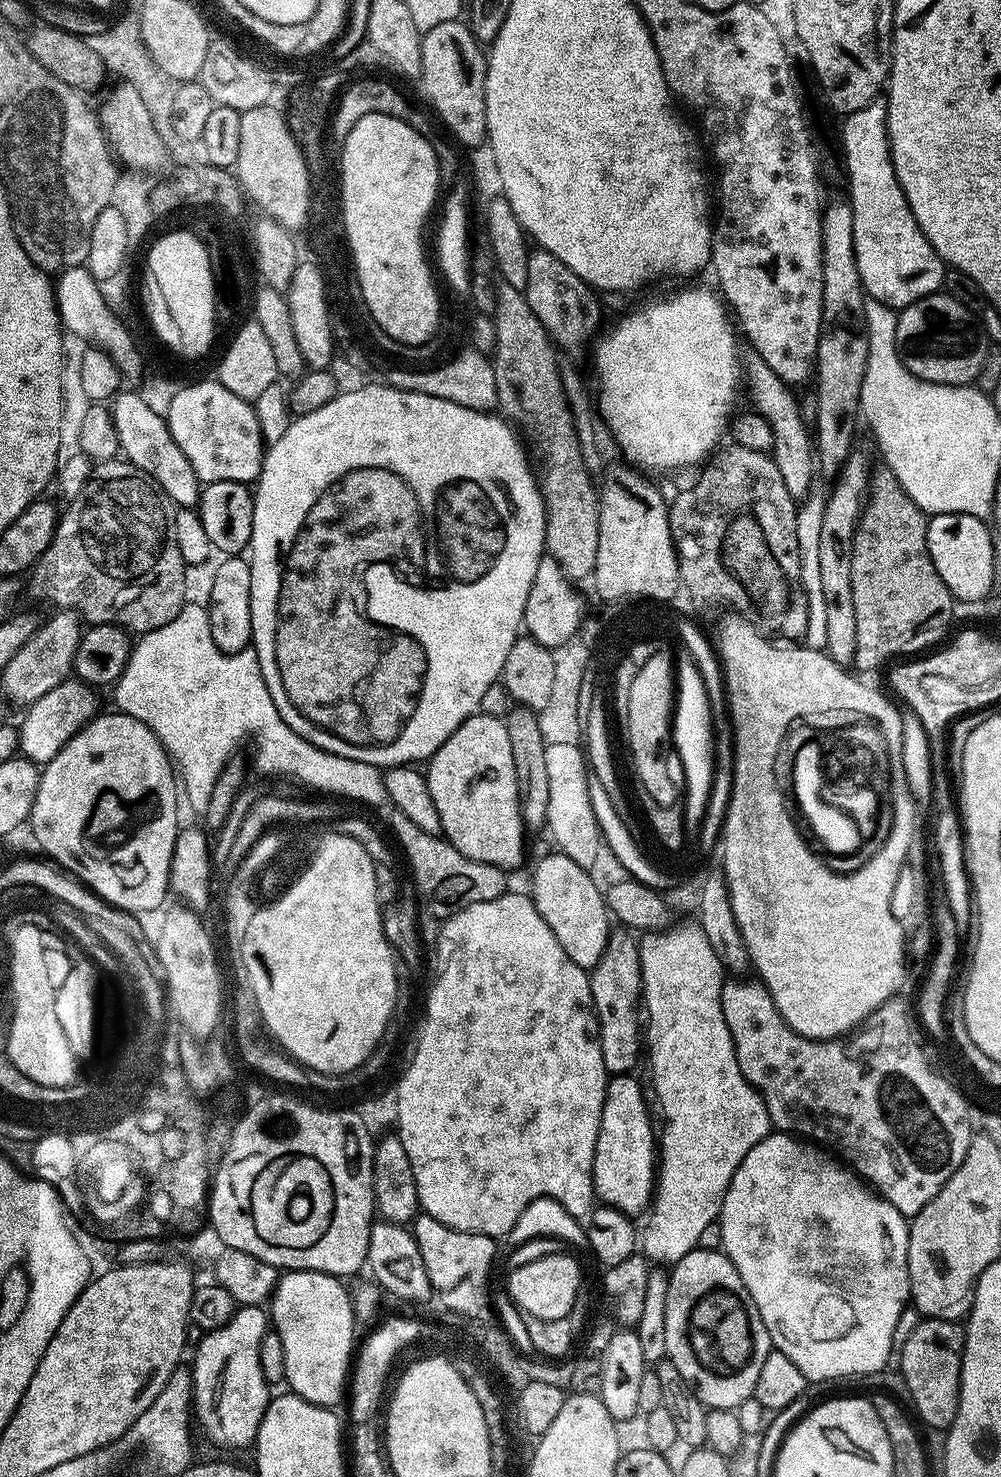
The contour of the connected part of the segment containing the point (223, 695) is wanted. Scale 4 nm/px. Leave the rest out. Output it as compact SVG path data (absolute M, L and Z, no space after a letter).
M185 603L182 611L170 622L166 622L166 626L158 626L158 630L150 630L143 633L133 643L132 653L126 662L124 672L114 685L116 691L115 707L121 712L125 712L127 716L138 718L138 722L142 722L146 726L152 728L152 733L160 739L160 744L166 751L174 765L175 771L178 773L179 783L182 785L182 796L188 799L188 804L197 814L203 814L207 810L207 800L210 798L211 791L214 790L215 780L222 774L223 768L228 760L231 760L240 751L239 748L247 742L248 736L252 739L252 744L256 747L256 768L264 776L293 776L300 784L305 784L308 788L317 788L317 793L327 794L332 798L339 798L341 801L357 800L360 804L384 804L388 799L386 794L386 786L384 785L384 772L379 768L375 768L370 762L354 762L354 758L342 758L338 754L330 754L326 750L322 750L318 746L314 746L310 742L306 742L306 738L302 738L302 734L298 734L294 730L290 730L290 726L278 714L278 706L274 706L274 698L270 698L270 690L266 690L266 682L262 678L262 670L260 663L256 657L255 648L249 646L243 648L241 652L220 652L218 646L214 646L214 638L210 634L210 626L208 625L208 609L203 603L192 604Z

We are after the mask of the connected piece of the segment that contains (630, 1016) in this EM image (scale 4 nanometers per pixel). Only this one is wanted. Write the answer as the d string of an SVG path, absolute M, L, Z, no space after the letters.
M609 931L606 950L602 950L602 958L598 958L596 965L590 969L594 1024L597 1029L600 1027L598 1043L602 1062L612 1076L631 1073L641 1063L640 1044L642 1048L642 1012L636 1009L636 1003L641 1003L644 986L640 946L631 931L619 931Z

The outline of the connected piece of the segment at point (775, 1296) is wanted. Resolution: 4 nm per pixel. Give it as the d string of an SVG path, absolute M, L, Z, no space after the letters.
M773 1131L762 1142L758 1142L758 1146L754 1146L754 1150L746 1154L746 1158L742 1158L726 1190L724 1205L718 1217L722 1230L722 1251L730 1258L730 1262L734 1262L738 1274L742 1274L742 1282L754 1306L758 1308L758 1314L772 1339L773 1349L786 1354L786 1358L790 1358L790 1362L794 1362L794 1366L802 1370L805 1381L840 1380L843 1376L852 1375L866 1378L871 1372L883 1372L887 1369L890 1342L894 1342L894 1326L898 1326L898 1318L902 1318L902 1310L910 1304L908 1291L909 1221L855 1172L849 1170L843 1163L835 1164L826 1153L819 1152L819 1150L824 1151L795 1135Z

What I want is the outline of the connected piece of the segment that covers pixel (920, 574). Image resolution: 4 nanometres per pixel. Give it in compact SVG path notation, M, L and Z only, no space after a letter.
M887 466L873 467L868 499L856 524L850 566L858 625L852 664L864 672L882 667L891 656L904 658L907 652L923 653L945 639L954 597L946 582L938 578L938 570L934 570L926 542L928 521L929 517L902 490Z

